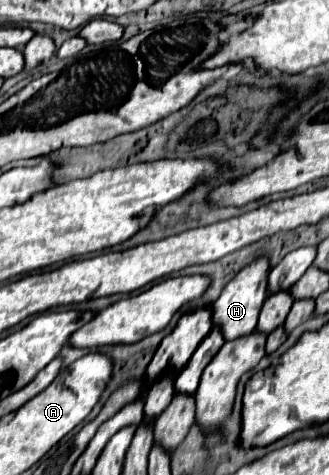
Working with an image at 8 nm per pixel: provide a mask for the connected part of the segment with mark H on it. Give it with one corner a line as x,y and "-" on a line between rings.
256,258
256,262
248,264
228,286
222,290
220,298
214,302
214,326
218,326
226,340
236,340
244,334
250,334
256,328
258,312
266,300
266,286
268,286
268,258

